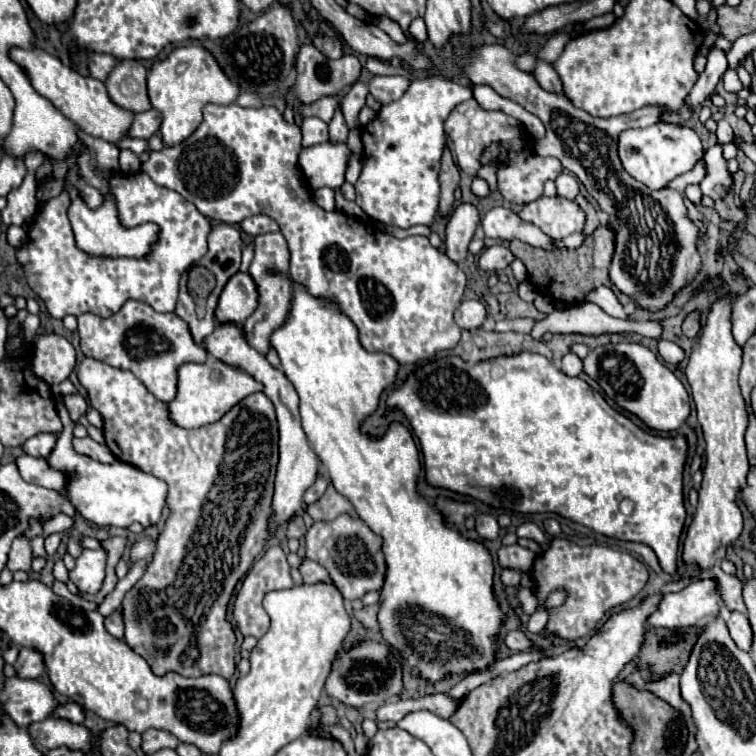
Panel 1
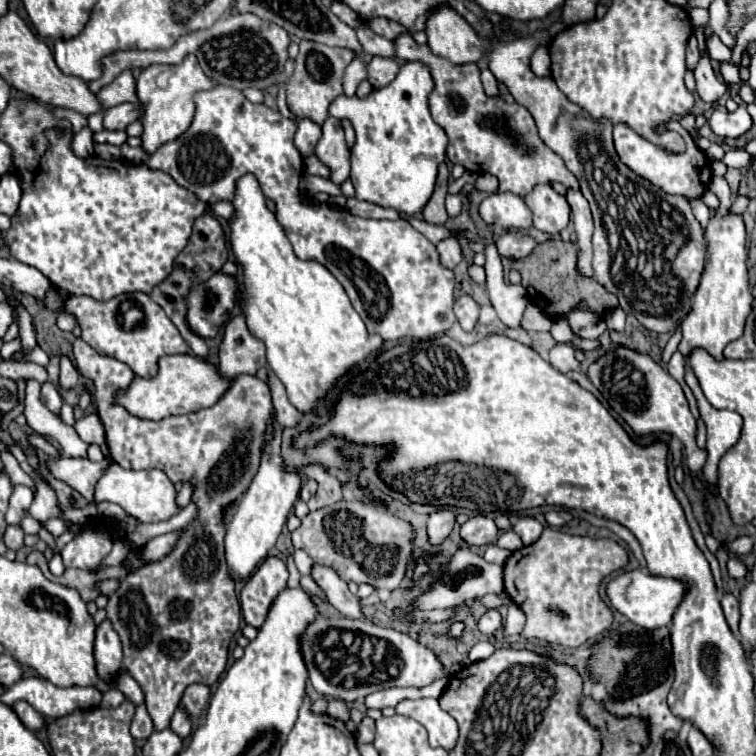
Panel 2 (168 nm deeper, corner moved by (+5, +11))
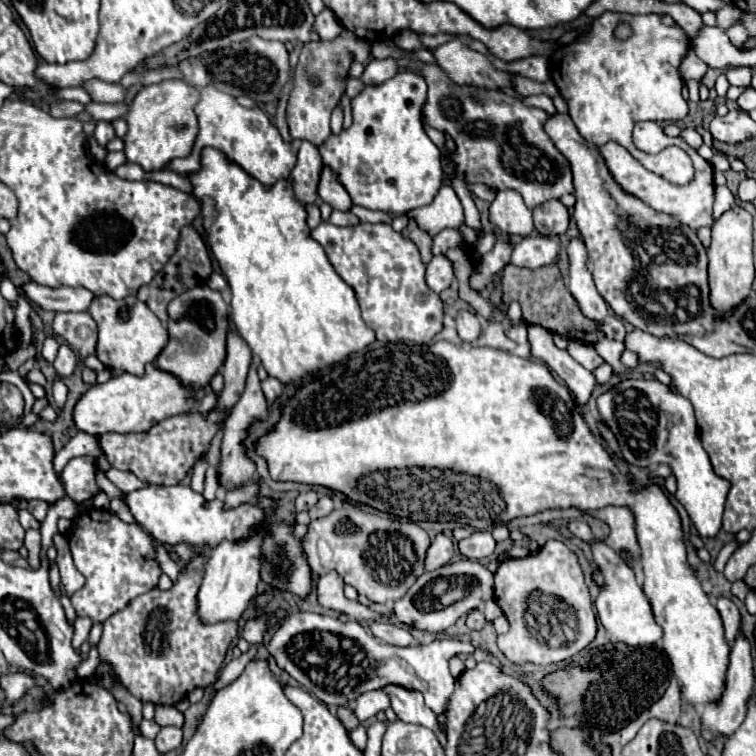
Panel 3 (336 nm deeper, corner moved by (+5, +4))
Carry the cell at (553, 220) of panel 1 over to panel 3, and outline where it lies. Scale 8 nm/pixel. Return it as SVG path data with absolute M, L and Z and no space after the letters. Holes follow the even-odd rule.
M548 200L534 208L534 226L542 236L560 236L568 230L568 210L560 200Z

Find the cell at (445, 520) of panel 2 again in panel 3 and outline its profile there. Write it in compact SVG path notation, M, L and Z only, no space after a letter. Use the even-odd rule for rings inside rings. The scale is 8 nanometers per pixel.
M438 534L430 544L430 552L426 554L426 572L446 566L450 558L452 558L452 540L444 534Z

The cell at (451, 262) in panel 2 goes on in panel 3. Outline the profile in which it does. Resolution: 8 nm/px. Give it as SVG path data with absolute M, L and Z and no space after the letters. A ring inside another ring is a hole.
M434 256L432 262L426 266L426 284L432 292L440 294L442 290L450 288L454 282L454 270L446 256Z

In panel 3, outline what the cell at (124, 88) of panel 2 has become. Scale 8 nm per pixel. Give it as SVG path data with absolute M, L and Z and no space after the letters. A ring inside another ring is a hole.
M86 104L84 110L94 118L94 120L106 120L112 122L116 118L122 118L126 114L126 104Z

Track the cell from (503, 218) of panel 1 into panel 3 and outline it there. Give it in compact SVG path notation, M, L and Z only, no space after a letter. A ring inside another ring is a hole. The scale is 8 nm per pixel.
M502 190L490 204L490 222L512 236L530 236L532 210L524 204L516 190Z

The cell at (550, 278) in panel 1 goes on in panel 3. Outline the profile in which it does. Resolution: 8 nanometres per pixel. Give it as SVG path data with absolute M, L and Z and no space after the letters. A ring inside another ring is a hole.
M510 264L502 274L502 304L508 306L514 300L520 302L524 320L528 324L538 324L546 330L562 334L568 340L582 340L586 344L598 344L604 338L602 332L598 332L598 328L594 328L594 324L590 324L590 320L582 316L576 300L570 296L568 288L564 286L564 280L556 264L534 268L534 270L518 268Z

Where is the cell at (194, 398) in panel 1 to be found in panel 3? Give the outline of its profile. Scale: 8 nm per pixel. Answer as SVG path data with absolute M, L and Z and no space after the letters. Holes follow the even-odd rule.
M146 364L144 376L120 374L106 384L90 386L74 406L74 424L80 432L102 436L108 432L130 434L130 432L146 432L152 424L176 416L180 412L192 410L194 400L186 404L186 392L174 384L174 376L166 376L166 372L158 372L154 364Z

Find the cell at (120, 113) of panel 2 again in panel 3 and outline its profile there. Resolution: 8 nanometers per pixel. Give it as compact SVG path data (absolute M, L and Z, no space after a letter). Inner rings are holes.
M98 122L96 132L94 132L94 138L96 138L96 142L98 142L100 146L106 146L112 138L116 138L112 124L110 124L110 122Z

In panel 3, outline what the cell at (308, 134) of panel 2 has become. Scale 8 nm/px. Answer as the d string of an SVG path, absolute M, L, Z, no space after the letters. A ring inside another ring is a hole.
M306 140L300 142L298 162L296 162L294 170L290 172L290 182L294 186L294 194L298 196L298 200L302 200L306 204L314 204L318 200L316 188L318 188L322 166L324 164L322 164L318 148Z

